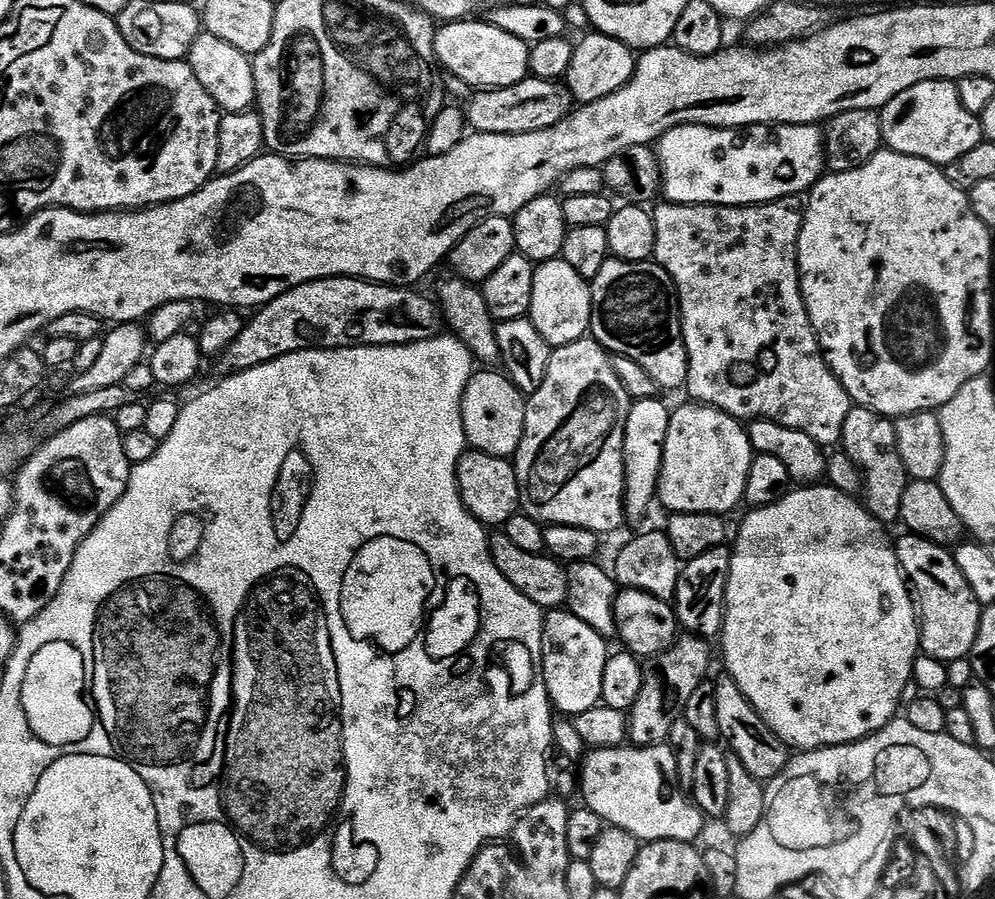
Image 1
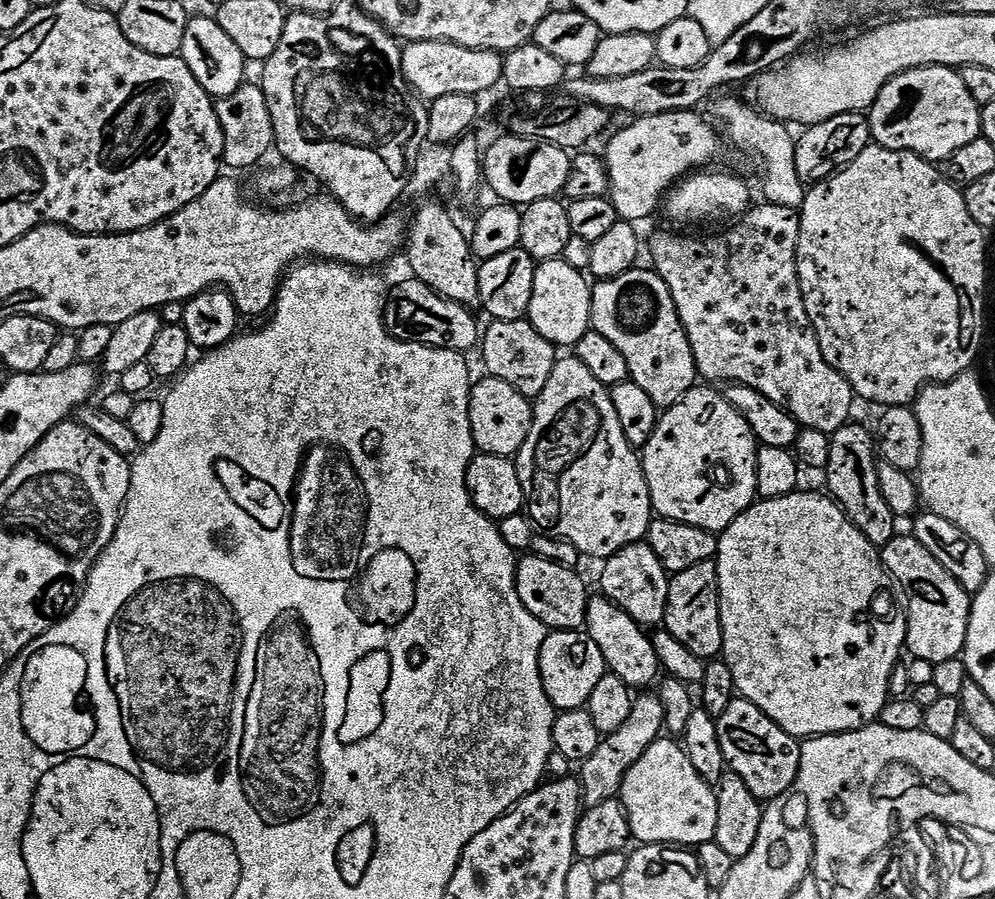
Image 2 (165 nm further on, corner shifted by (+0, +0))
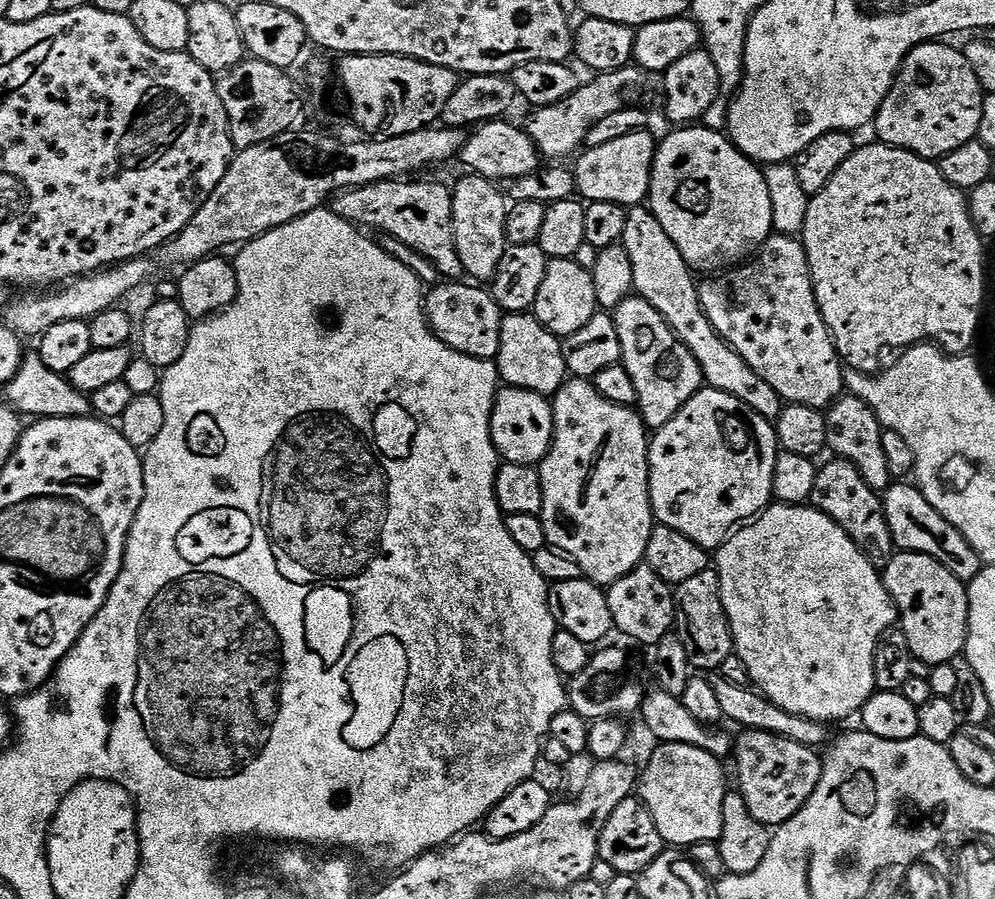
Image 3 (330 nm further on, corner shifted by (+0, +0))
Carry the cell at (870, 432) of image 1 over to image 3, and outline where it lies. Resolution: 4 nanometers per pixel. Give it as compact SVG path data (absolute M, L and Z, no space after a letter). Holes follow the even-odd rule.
M833 459L833 464L821 467L816 474L814 490L812 491L811 507L819 512L825 512L846 534L852 536L852 541L869 556L879 557L879 552L890 548L890 537L886 518L884 517L884 502L878 498L878 493L860 476L859 470L848 460Z

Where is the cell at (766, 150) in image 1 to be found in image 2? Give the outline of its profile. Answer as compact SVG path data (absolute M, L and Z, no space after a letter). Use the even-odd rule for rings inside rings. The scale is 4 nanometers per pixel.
M699 111L667 112L633 119L632 124L625 126L621 132L611 133L612 141L608 144L608 153L603 153L602 159L608 166L608 186L612 205L616 207L617 217L624 222L641 222L648 220L656 212L656 207L661 207L662 201L676 185L689 174L697 170L704 170L720 152L722 136L715 127L711 128L700 117Z

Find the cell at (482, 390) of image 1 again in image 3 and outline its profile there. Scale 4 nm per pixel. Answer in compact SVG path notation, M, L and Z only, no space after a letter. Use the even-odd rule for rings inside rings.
M501 387L496 393L492 411L492 441L499 459L510 464L539 465L552 449L552 401L537 392L521 388Z

